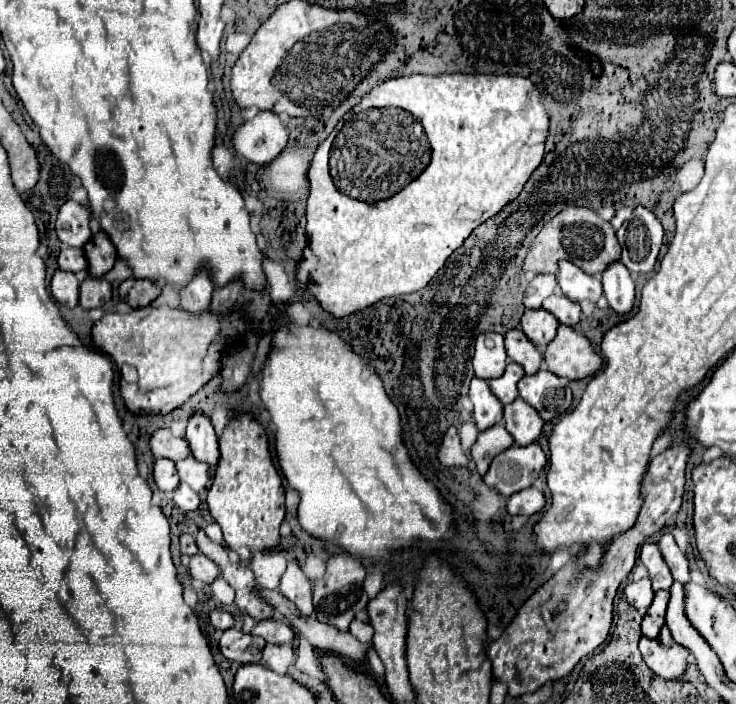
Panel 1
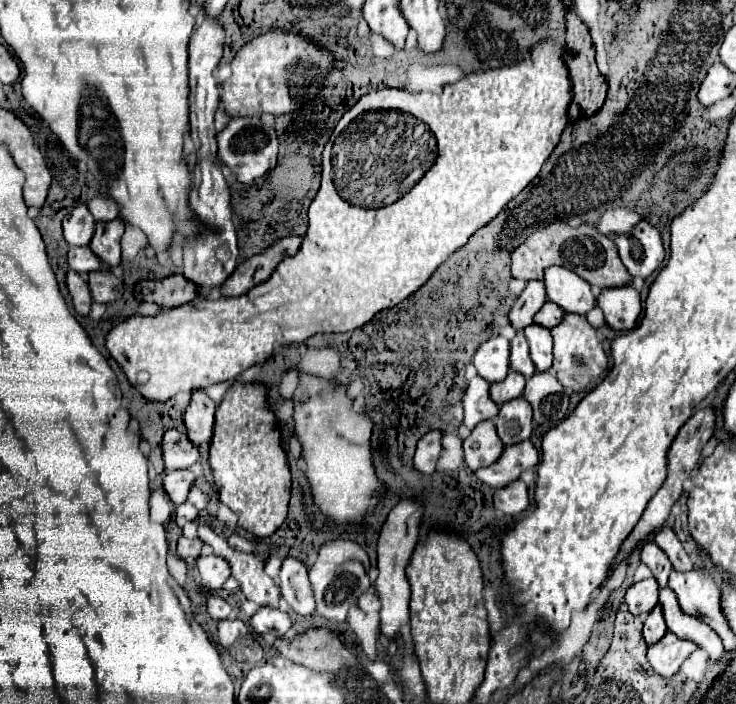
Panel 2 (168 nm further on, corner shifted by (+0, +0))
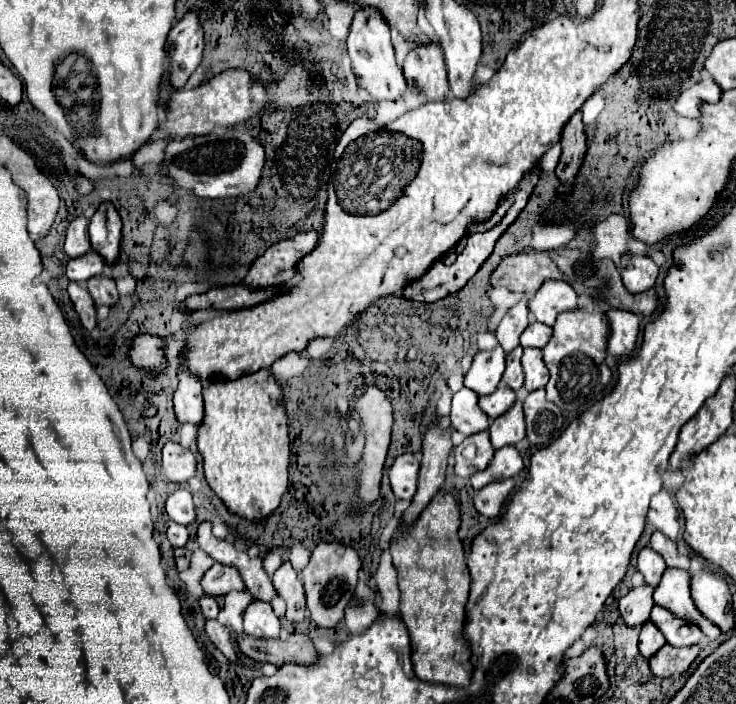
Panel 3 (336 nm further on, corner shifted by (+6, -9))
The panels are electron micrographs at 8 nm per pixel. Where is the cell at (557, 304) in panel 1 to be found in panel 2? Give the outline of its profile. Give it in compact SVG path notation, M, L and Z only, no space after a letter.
M548 301L534 315L534 323L540 327L546 327L546 329L552 329L552 327L556 327L556 323L562 321L562 315L564 315L564 311L560 311L560 307L556 307L556 303Z

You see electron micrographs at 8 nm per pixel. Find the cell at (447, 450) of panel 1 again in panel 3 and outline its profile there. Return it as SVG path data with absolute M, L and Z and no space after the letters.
M406 452L394 460L394 468L390 468L388 476L394 488L394 494L398 498L412 500L418 484L418 470L420 470L420 462L412 452Z

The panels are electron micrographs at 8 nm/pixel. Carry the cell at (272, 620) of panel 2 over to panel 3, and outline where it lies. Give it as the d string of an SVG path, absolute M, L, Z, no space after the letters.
M250 602L244 612L244 632L254 638L278 638L280 620L268 602Z

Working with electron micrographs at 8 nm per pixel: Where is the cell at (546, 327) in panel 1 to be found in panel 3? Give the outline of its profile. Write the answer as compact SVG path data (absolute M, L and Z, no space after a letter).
M526 348L522 356L522 368L526 376L526 390L532 392L534 388L544 388L548 382L548 368L542 360L542 350Z

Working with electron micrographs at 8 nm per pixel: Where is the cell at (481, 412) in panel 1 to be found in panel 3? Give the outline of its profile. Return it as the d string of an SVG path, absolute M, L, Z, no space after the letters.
M462 388L452 398L452 428L464 436L488 430L490 420L478 406L478 394L470 388Z

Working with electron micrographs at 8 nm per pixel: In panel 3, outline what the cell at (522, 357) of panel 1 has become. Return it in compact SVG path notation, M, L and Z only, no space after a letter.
M522 346L514 348L508 356L506 356L506 370L504 370L504 384L510 386L512 390L520 390L524 386L524 372L522 372L522 364L520 364L520 358L522 358Z

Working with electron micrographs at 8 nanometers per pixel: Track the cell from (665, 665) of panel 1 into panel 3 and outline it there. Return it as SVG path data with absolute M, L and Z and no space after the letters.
M664 644L652 658L650 658L650 672L658 678L670 678L674 674L684 674L694 658L698 656L698 646L688 648L674 648L670 644Z

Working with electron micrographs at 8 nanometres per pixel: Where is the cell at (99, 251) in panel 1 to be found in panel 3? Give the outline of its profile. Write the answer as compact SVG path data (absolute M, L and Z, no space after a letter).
M110 202L100 204L94 218L90 220L88 232L92 250L98 252L108 264L114 264L120 254L120 216Z

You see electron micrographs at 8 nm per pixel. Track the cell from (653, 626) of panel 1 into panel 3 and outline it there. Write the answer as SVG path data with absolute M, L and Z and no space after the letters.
M648 620L640 632L640 654L644 658L652 658L666 644L662 632Z

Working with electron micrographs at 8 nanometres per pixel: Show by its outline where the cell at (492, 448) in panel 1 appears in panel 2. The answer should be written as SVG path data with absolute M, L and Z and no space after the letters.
M492 421L480 423L468 439L464 439L464 457L466 465L476 471L480 467L492 465L504 451L502 441L498 439L496 427Z

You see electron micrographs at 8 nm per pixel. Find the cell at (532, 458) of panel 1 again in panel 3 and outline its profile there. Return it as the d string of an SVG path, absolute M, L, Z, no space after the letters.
M504 446L500 450L496 450L494 460L490 462L490 466L482 472L476 472L470 482L474 490L480 490L492 482L500 482L500 480L508 480L516 474L520 474L524 468L522 456L514 446Z

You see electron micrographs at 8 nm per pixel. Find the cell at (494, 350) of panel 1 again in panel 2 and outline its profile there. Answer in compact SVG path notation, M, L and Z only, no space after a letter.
M492 337L478 347L474 355L474 367L488 383L504 381L508 373L508 355L510 341L504 337Z

